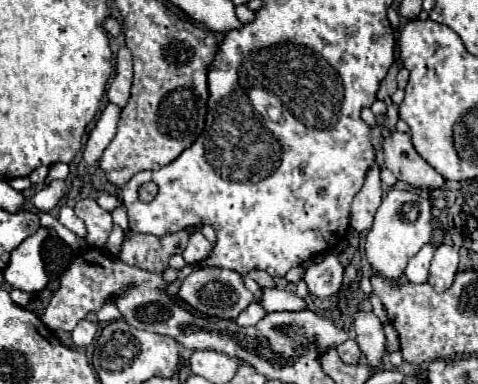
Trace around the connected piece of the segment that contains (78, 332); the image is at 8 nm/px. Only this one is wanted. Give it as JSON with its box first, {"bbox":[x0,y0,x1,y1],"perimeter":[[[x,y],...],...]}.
{"bbox":[72,320,98,346],"perimeter":[[[80,320],[78,326],[72,330],[72,340],[74,340],[74,344],[76,344],[76,346],[88,346],[88,344],[94,340],[96,330],[98,330],[96,322]]]}

